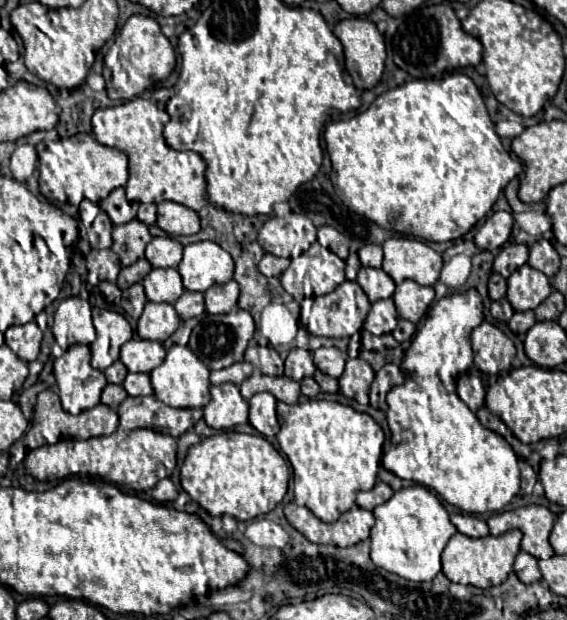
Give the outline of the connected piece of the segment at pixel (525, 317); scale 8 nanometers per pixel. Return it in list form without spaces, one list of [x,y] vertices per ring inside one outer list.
[[[527,310],[527,312],[515,312],[513,318],[507,322],[507,326],[509,326],[511,332],[515,332],[515,334],[525,334],[535,322],[537,322],[537,320],[535,320],[535,314],[533,314],[531,310]]]

